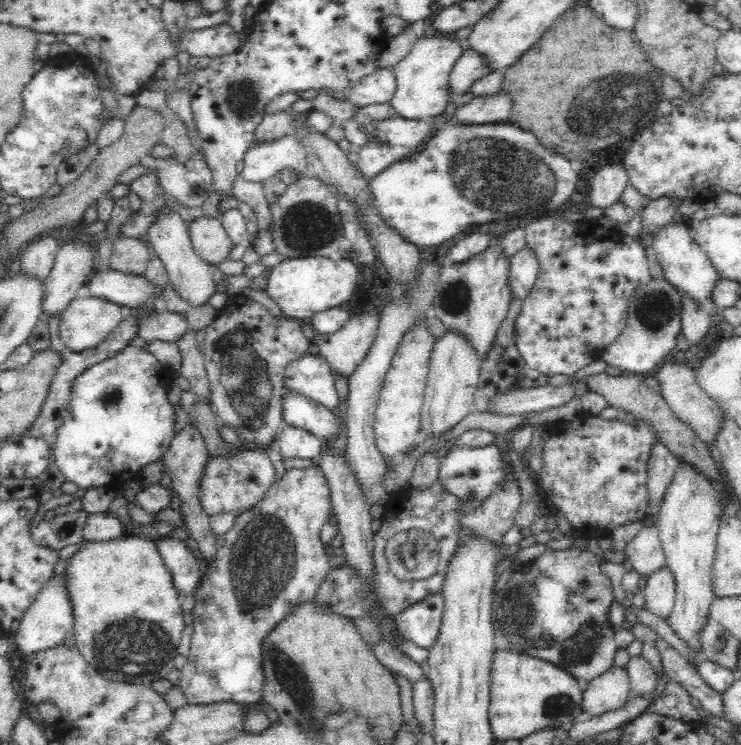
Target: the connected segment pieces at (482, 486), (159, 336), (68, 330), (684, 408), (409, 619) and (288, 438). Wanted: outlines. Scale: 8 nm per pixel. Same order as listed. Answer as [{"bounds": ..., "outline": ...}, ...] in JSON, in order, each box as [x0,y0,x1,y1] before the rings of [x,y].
[{"bounds":[439,444,505,501],"outline":[[[493,444],[477,447],[453,447],[440,460],[439,482],[448,493],[458,495],[462,501],[481,501],[503,481],[505,470],[500,466],[500,450]]]},{"bounds":[135,306,188,342],"outline":[[[160,306],[151,311],[142,311],[135,322],[136,337],[148,340],[166,340],[178,342],[188,326],[188,320],[182,313],[171,312]]]},{"bounds":[60,295,124,352],"outline":[[[94,295],[87,298],[74,297],[67,302],[67,307],[61,312],[60,339],[66,345],[68,352],[82,352],[88,348],[94,348],[108,338],[118,323],[122,322],[124,316],[124,308],[115,302]]]},{"bounds":[652,360,724,443],"outline":[[[670,360],[662,363],[655,373],[652,374],[658,381],[660,394],[663,396],[666,405],[672,410],[672,413],[685,424],[690,425],[695,431],[700,440],[713,443],[715,432],[724,420],[723,410],[718,407],[718,404],[711,398],[697,380],[697,370],[689,368],[684,364],[676,364]]]},{"bounds":[394,592,444,648],"outline":[[[437,592],[411,604],[394,617],[400,634],[420,647],[428,648],[438,636],[442,624],[444,601]]]},{"bounds":[277,425,323,458],"outline":[[[287,425],[277,436],[280,454],[284,458],[318,457],[323,443],[310,431],[292,425]]]}]

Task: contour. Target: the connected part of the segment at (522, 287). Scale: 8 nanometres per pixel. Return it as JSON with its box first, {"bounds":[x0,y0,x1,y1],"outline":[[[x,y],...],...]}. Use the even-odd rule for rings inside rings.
{"bounds":[508,245,540,300],"outline":[[[528,245],[515,252],[511,256],[508,272],[508,284],[512,293],[516,293],[524,300],[536,282],[538,270],[540,270],[540,261]]]}

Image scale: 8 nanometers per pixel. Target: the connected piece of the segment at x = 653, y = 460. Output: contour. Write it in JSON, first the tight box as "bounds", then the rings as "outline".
{"bounds":[647,439,678,516],"outline":[[[660,439],[651,444],[647,458],[647,515],[657,516],[666,488],[674,478],[678,461],[678,457]]]}

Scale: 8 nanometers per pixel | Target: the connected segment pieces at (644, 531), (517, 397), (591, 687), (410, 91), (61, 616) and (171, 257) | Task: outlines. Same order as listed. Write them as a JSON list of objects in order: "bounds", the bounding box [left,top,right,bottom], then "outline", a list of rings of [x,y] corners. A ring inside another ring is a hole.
[{"bounds":[622,524,665,576],"outline":[[[655,524],[652,526],[644,525],[631,540],[624,544],[622,551],[626,560],[641,575],[648,576],[665,564],[663,544]]]},{"bounds":[488,386,575,416],"outline":[[[575,386],[512,388],[498,392],[488,400],[488,413],[495,416],[525,416],[565,405],[573,397]]]},{"bounds":[581,666,631,718],"outline":[[[612,666],[583,686],[582,696],[581,709],[588,718],[620,710],[631,696],[627,670]]]},{"bounds":[389,36,462,120],"outline":[[[444,36],[419,37],[409,53],[390,68],[396,79],[395,93],[389,100],[394,112],[406,120],[442,114],[450,104],[450,72],[462,51],[458,41]]]},{"bounds":[10,574,73,659],"outline":[[[63,574],[53,575],[44,584],[40,594],[36,596],[36,600],[28,607],[18,630],[10,635],[12,639],[11,654],[29,659],[35,652],[62,644],[70,634],[73,634],[73,624],[72,607],[67,597],[65,576]]]},{"bounds":[147,205,217,306],"outline":[[[166,205],[155,211],[153,223],[147,228],[147,241],[168,269],[173,288],[177,288],[178,294],[196,306],[206,303],[208,297],[217,290],[212,281],[213,268],[193,249],[188,224],[180,217],[180,213]]]}]

